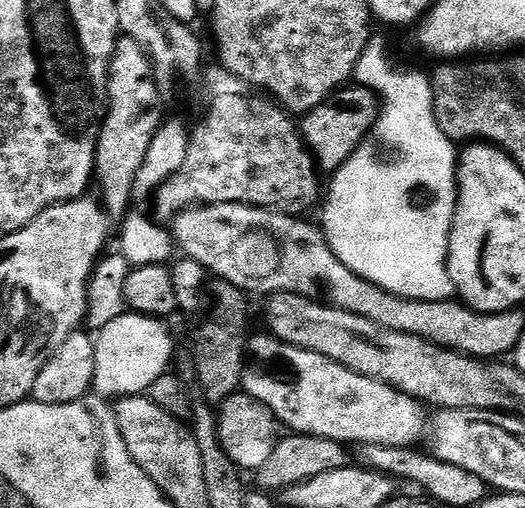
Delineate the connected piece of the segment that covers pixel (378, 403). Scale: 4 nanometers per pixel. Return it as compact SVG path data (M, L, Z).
M264 337L250 338L241 389L271 409L278 424L283 427L288 425L287 429L292 434L307 434L321 439L340 441L351 447L380 445L409 449L418 446L417 443L422 437L424 440L429 429L429 417L428 414L423 414L425 406L422 401L416 401L415 398L402 393L400 389L386 385L377 377L363 377L325 355L317 355L308 349L298 349L287 345L284 341Z

